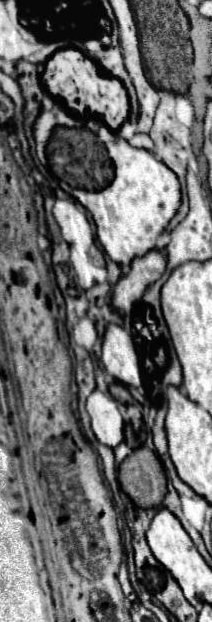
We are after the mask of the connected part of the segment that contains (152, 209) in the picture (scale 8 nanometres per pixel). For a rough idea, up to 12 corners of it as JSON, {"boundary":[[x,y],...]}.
{"boundary":[[60,104],[36,152],[126,268],[156,246],[180,182],[152,152]]}

